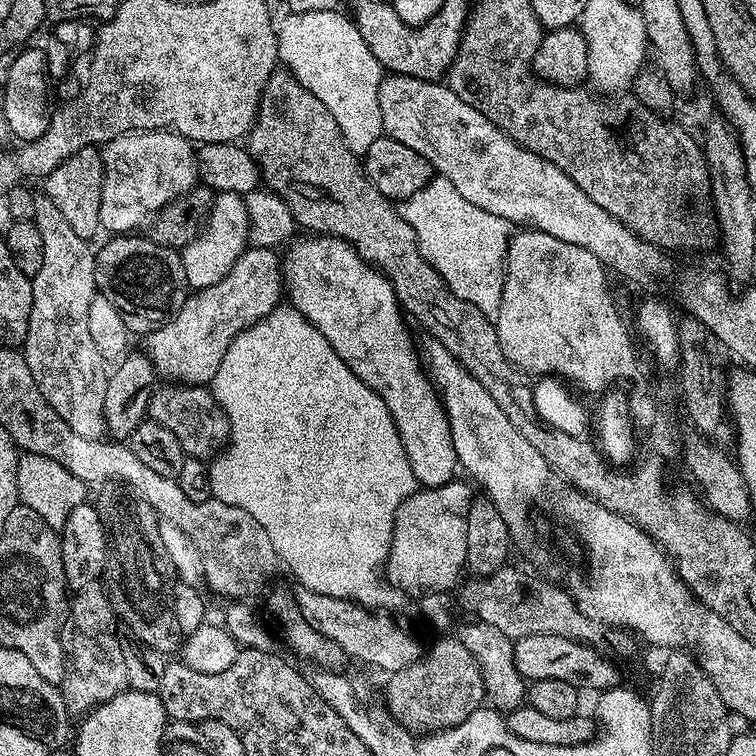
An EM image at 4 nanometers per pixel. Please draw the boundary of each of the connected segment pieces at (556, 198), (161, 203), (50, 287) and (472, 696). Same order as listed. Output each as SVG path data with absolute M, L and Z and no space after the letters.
M388 74L380 83L378 102L382 110L383 135L402 142L402 146L410 146L410 150L417 154L422 154L422 158L430 162L433 173L445 176L450 186L454 186L454 190L458 190L458 194L466 198L466 202L474 202L474 206L479 206L490 214L498 214L498 218L506 218L513 226L531 226L562 242L582 246L590 250L590 254L594 254L594 258L598 258L605 269L613 273L621 272L628 280L660 276L667 270L668 256L664 253L667 251L631 232L625 224L618 222L618 218L606 214L602 206L598 206L575 184L574 178L558 170L554 162L546 162L546 158L514 142L502 129L494 126L490 118L478 114L474 106L466 106L466 102L462 102L462 98L458 98L458 94L454 94L447 83Z
M167 130L124 132L103 145L100 157L104 163L104 181L101 205L98 206L98 218L101 229L105 233L108 231L108 234L132 234L143 229L171 200L191 192L198 184L197 149L193 141L187 140L177 132Z
M46 195L36 196L34 202L34 218L32 223L38 226L38 234L42 234L42 266L38 274L31 277L34 306L30 306L30 326L26 330L26 342L23 346L26 366L30 366L30 374L34 374L34 382L38 390L42 390L42 398L50 402L50 406L74 430L74 434L82 434L87 440L98 440L105 435L103 418L105 391L110 375L109 365L98 354L98 346L94 346L94 338L90 338L90 302L98 294L96 291L96 258L89 241L78 238L66 218L58 211L58 206Z
M448 634L445 640L438 641L429 654L427 651L427 654L415 664L409 664L402 670L391 673L387 679L388 685L384 688L384 700L388 703L384 703L386 711L397 724L413 734L427 734L456 726L458 722L470 718L470 714L474 714L474 710L482 707L486 700L478 662L473 654L466 650L466 646L452 634Z

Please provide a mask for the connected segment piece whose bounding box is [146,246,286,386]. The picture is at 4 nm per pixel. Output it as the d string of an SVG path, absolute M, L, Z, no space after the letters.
M251 246L245 248L236 265L230 270L230 274L222 278L222 282L214 282L214 286L195 289L186 298L186 302L182 302L180 309L161 328L147 333L146 353L149 362L155 368L155 375L160 378L165 376L163 379L168 382L211 385L214 374L218 374L218 366L222 366L222 358L226 358L226 350L230 342L234 342L234 338L238 338L242 330L254 326L259 320L266 318L266 314L281 307L285 292L282 260L277 249Z

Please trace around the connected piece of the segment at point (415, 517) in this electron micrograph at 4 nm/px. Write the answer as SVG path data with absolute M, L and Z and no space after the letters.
M454 478L437 488L421 487L415 495L404 500L396 511L396 530L388 551L386 576L395 587L412 594L418 588L453 585L452 577L464 560L464 515L468 513L474 493Z

